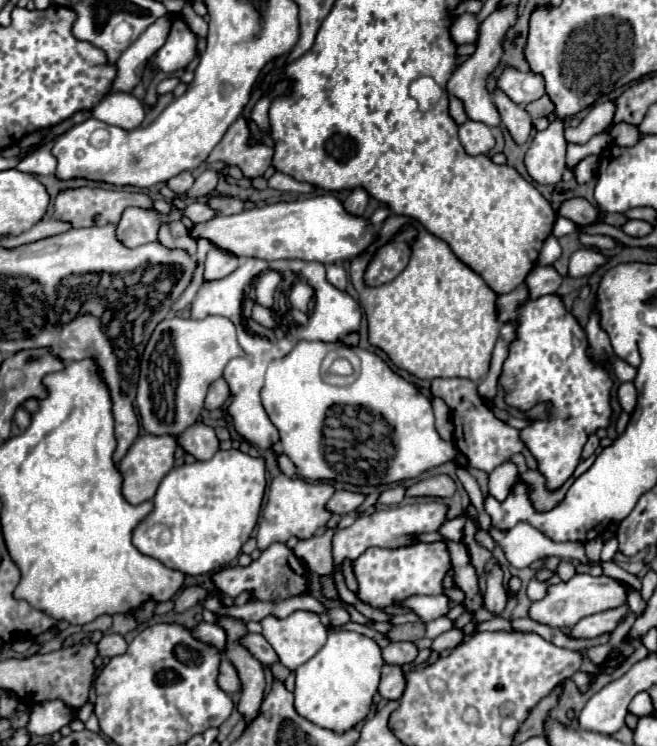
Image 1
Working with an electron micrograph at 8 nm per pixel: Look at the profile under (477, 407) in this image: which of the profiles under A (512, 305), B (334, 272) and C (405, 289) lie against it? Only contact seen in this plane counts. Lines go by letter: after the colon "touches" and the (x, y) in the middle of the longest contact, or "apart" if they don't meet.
A: touches (529, 449)
B: apart
C: touches (453, 377)

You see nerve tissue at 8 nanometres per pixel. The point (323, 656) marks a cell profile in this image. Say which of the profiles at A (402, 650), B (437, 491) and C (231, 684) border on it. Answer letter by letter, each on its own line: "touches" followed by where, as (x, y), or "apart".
A: touches (382, 656)
B: apart
C: apart

